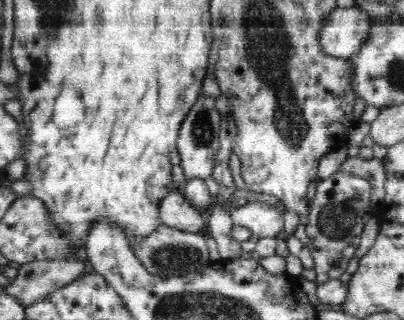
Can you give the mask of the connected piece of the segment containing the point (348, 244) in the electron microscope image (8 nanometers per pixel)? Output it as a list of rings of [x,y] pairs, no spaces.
[[[346,172],[330,174],[328,178],[319,179],[315,194],[309,210],[305,231],[310,238],[310,253],[314,258],[315,271],[317,272],[316,285],[339,279],[350,260],[354,258],[355,251],[366,226],[366,219],[370,213],[370,183],[362,177],[350,175]]]

